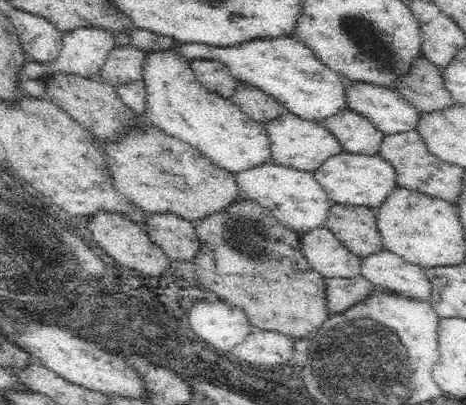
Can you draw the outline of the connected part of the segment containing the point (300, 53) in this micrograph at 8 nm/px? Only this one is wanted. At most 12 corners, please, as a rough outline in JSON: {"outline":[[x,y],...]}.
{"outline":[[296,38],[178,43],[226,64],[286,111],[322,122],[347,111],[346,80]]}

